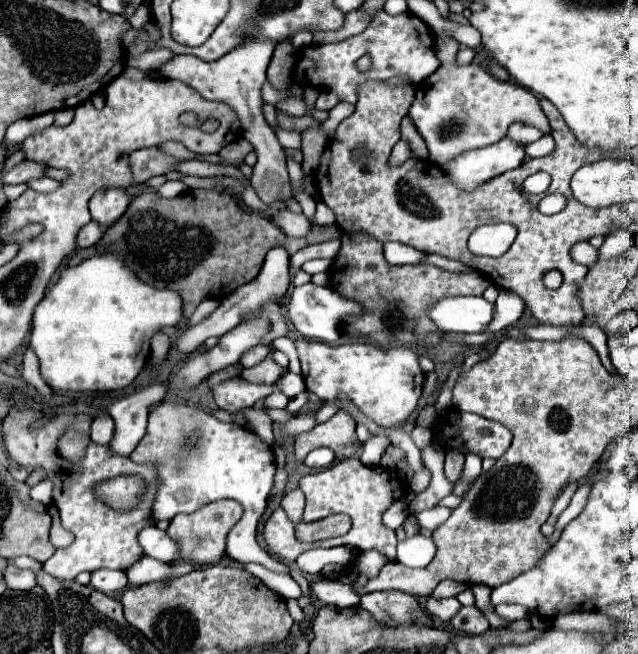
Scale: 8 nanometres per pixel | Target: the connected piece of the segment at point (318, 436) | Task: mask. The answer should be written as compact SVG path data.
M339 410L333 418L317 424L311 432L295 438L295 458L303 464L307 452L315 446L327 446L335 452L335 458L351 458L359 450L359 440L355 438L353 418Z

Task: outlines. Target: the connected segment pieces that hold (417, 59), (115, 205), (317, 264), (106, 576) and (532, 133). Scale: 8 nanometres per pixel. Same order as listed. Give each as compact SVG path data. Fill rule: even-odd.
M379 10L365 32L345 38L341 42L305 48L305 58L311 60L315 66L313 74L305 74L305 76L311 76L311 78L307 78L309 82L305 82L305 84L333 88L341 100L355 104L359 86L365 80L387 80L391 76L409 74L411 80L417 84L417 82L423 82L427 76L431 76L439 68L433 44L435 44L435 36L431 34L431 30L425 22L417 20L415 14L405 12L399 16L389 16L383 10ZM365 54L369 54L373 60L373 68L369 74L361 74L355 68L355 62Z
M101 188L89 202L91 216L103 226L111 226L127 210L129 194L123 188Z
M309 260L303 264L303 270L307 274L317 274L317 272L325 272L329 268L331 260Z
M101 568L101 570L95 570L91 574L89 586L93 586L99 592L105 592L105 594L115 594L115 592L121 592L127 586L127 576L121 570Z
M515 122L511 124L507 136L511 136L515 142L521 142L521 144L531 144L535 140L539 140L543 136L541 130L537 130L535 126L529 126L529 124L521 124L521 122Z

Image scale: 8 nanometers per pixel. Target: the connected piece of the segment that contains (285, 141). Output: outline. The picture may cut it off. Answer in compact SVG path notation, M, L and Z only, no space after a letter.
M279 126L275 130L275 136L277 136L277 140L283 148L301 148L301 136L293 130L285 130L285 128Z

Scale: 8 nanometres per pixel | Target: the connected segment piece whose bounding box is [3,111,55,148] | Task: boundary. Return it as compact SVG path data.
M47 112L39 116L22 118L11 124L5 134L3 144L13 148L20 145L31 134L41 131L54 122L55 112Z

